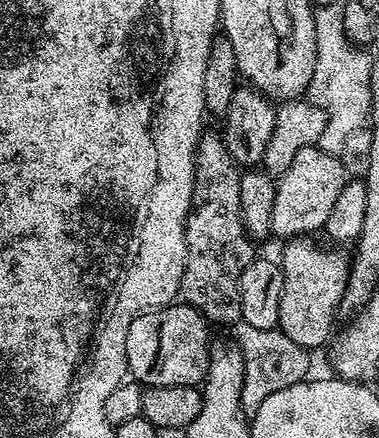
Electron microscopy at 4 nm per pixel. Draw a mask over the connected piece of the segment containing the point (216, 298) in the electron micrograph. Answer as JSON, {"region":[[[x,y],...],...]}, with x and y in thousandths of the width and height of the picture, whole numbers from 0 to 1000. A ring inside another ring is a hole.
{"region":[[[538,299],[522,320],[512,361],[512,447],[504,482],[493,491],[491,607],[483,614],[475,678],[480,687],[533,717],[549,737],[617,744],[639,733],[631,639],[636,621],[670,596],[678,575],[665,546],[639,516],[639,470],[633,466],[633,411],[639,395],[620,379],[586,313],[567,299]]]}

